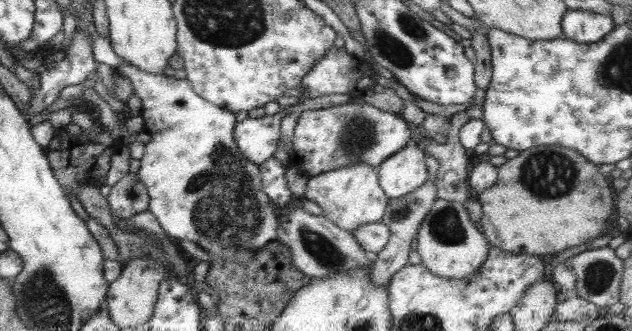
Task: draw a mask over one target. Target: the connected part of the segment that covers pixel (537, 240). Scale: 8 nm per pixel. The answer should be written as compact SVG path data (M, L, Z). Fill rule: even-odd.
M553 144L518 151L497 166L497 182L475 197L482 212L477 226L490 246L538 258L601 236L615 204L615 191L599 172L599 165L575 150Z

